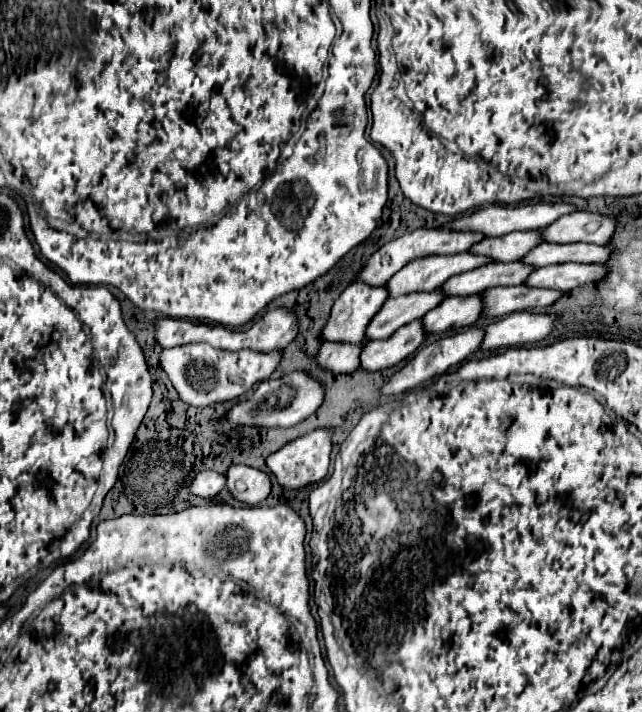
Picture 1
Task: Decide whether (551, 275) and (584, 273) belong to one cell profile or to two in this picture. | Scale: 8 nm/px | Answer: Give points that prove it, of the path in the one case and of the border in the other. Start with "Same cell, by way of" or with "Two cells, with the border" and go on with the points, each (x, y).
Same cell, by way of (567, 272)

